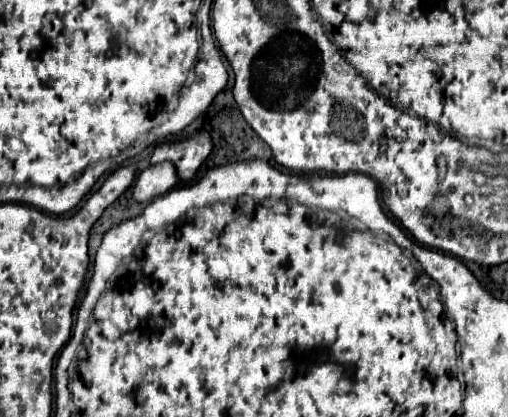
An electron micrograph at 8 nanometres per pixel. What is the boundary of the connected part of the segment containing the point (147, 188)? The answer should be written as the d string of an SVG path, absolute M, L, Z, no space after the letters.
M160 163L144 169L132 189L132 199L136 203L150 203L154 197L160 197L178 185L176 169L172 163Z

